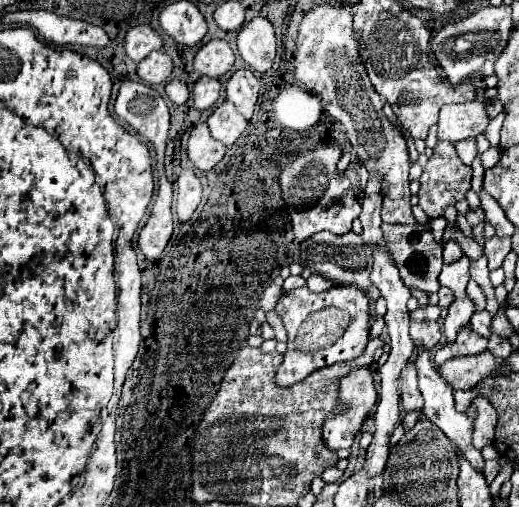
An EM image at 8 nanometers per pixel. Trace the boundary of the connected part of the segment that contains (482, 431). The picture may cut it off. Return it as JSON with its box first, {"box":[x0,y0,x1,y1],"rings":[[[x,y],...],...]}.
{"box":[470,395,496,449],"rings":[[[482,395],[472,399],[470,407],[474,407],[476,413],[478,413],[476,419],[474,419],[472,445],[476,449],[482,449],[484,445],[492,445],[494,443],[494,427],[496,427],[496,409]]]}

